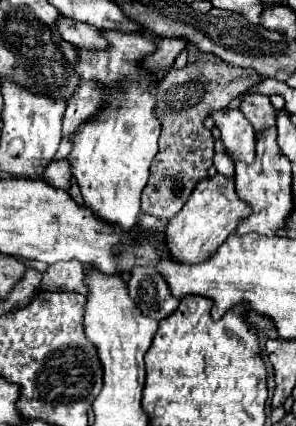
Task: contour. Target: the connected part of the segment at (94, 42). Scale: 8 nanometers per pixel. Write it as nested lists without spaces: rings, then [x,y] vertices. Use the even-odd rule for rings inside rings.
[[[59,16],[57,18],[57,30],[61,34],[63,40],[71,42],[77,48],[103,48],[105,40],[101,38],[101,32],[95,30],[91,24],[85,22],[77,22],[73,18],[67,16]]]

